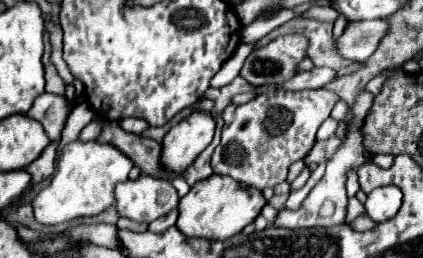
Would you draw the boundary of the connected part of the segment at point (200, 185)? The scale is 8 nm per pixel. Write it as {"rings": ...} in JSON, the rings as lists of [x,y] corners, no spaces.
{"rings":[[[213,174],[193,184],[191,190],[179,200],[179,218],[175,226],[181,234],[189,238],[227,240],[239,234],[247,224],[251,224],[263,208],[263,204],[265,198],[259,190],[253,190],[251,186],[241,186],[239,182],[233,182],[233,178],[229,176]]]}

